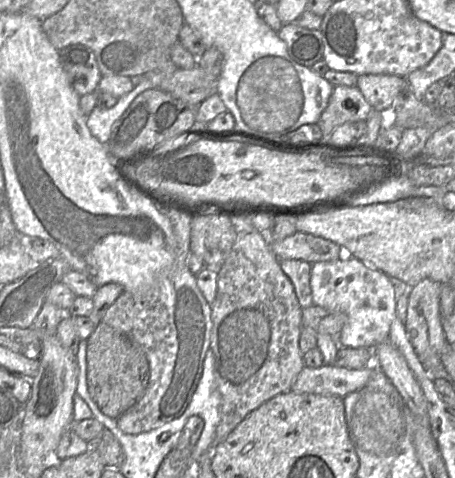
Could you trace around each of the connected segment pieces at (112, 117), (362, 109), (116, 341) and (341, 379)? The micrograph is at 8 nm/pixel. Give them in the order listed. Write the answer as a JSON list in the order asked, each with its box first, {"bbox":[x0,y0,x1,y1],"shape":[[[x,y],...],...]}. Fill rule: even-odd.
[{"bbox":[87,77,155,145],"shape":[[[143,77],[129,93],[120,97],[112,108],[104,109],[96,107],[87,117],[87,127],[91,134],[103,145],[107,145],[115,122],[124,114],[134,99],[145,90],[155,88],[149,78]]]},{"bbox":[317,86,373,142],"shape":[[[334,86],[328,104],[317,122],[324,137],[319,142],[325,141],[342,124],[365,121],[372,110],[373,107],[357,86]]]},{"bbox":[87,321,149,417],"shape":[[[103,321],[87,339],[88,391],[103,414],[118,417],[144,394],[149,381],[149,363],[142,348]]]},{"bbox":[291,365,373,397],"shape":[[[323,365],[319,368],[304,367],[294,381],[291,391],[345,397],[364,387],[373,368],[348,369]]]}]

